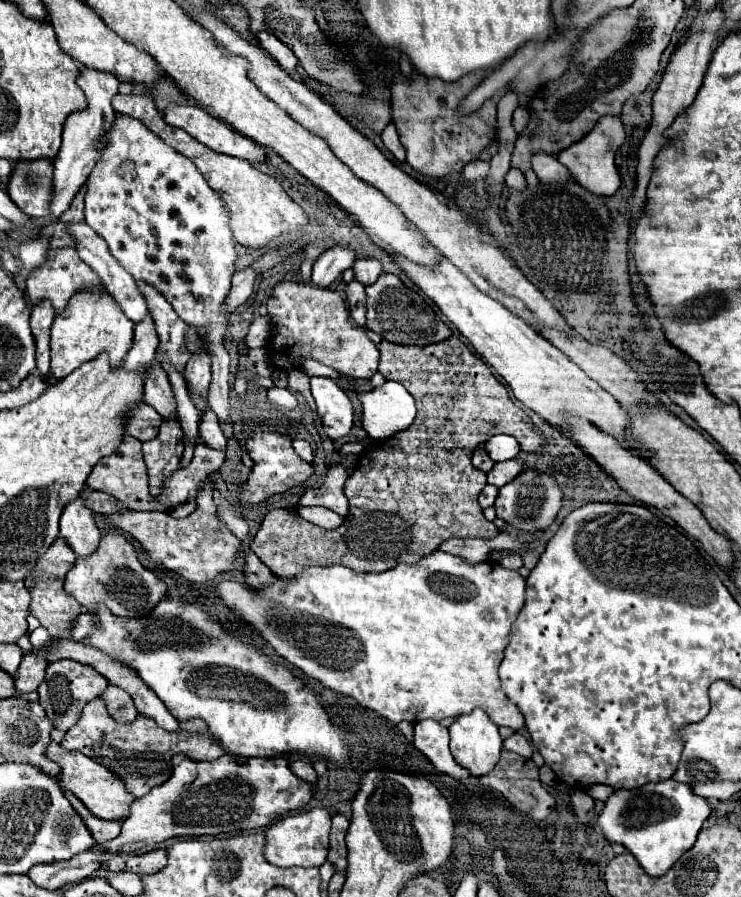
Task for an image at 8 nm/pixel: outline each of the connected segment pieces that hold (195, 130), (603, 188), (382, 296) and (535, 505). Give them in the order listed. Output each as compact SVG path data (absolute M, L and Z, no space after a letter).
M171 105L167 111L165 111L165 123L169 123L171 127L179 127L179 129L185 129L191 137L199 139L203 145L207 145L209 149L213 151L219 151L219 153L227 153L227 155L233 155L233 157L239 157L239 159L247 159L249 163L261 163L265 161L265 149L261 145L257 145L255 141L251 141L249 137L237 133L233 127L229 127L227 123L219 121L217 117L205 113L201 107L195 107L195 105Z
M603 117L599 119L599 123L593 127L593 131L589 135L585 135L579 143L563 149L557 159L571 171L573 179L583 185L587 191L597 193L597 195L613 195L619 185L619 173L615 167L615 151L619 149L619 145L625 141L625 131L623 131L623 123L619 117Z
M381 273L373 285L365 287L367 293L367 329L379 333L395 345L433 345L451 337L451 329L439 319L439 315L427 305L427 301L403 285L393 273Z
M525 467L511 483L499 489L493 507L497 511L497 517L503 519L507 525L521 531L539 531L547 529L555 521L561 509L561 501L563 501L563 491L559 489L553 473L541 473L535 467Z

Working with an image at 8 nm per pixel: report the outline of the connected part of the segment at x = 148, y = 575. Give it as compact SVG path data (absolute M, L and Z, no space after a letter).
M109 533L103 535L99 549L89 559L77 559L75 567L67 573L65 591L73 595L87 613L95 613L97 605L103 603L115 617L139 619L143 615L149 615L155 605L167 595L167 585L139 563L133 545L123 535Z

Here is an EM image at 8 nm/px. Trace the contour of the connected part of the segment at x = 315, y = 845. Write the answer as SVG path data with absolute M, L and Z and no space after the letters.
M321 807L305 811L303 815L285 817L265 831L267 837L265 859L269 859L269 863L277 867L321 867L327 859L329 829L331 829L331 815Z

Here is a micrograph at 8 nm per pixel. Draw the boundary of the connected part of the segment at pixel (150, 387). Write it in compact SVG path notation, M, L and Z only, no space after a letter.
M153 363L151 365L151 377L145 383L143 401L157 409L157 413L163 419L177 419L175 415L175 395L171 391L171 383L167 379L167 373Z

